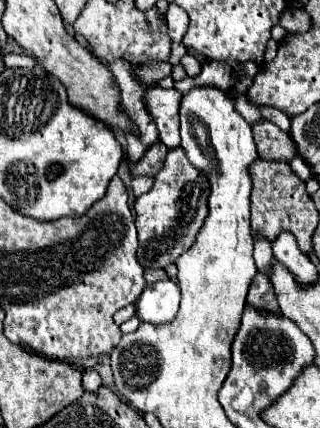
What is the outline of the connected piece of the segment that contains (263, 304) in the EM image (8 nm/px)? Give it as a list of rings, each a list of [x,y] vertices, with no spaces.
[[[257,272],[255,278],[253,278],[253,284],[251,284],[249,294],[247,294],[247,302],[249,302],[251,306],[255,306],[255,308],[279,312],[273,286],[271,286],[269,280],[265,278],[265,274],[261,274],[261,272]]]

